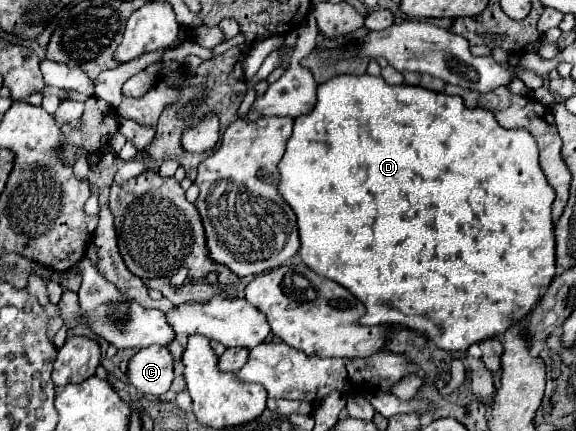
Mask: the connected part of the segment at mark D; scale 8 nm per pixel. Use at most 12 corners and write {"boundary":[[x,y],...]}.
{"boundary":[[334,76],[280,194],[362,324],[442,350],[556,276],[528,130]]}

